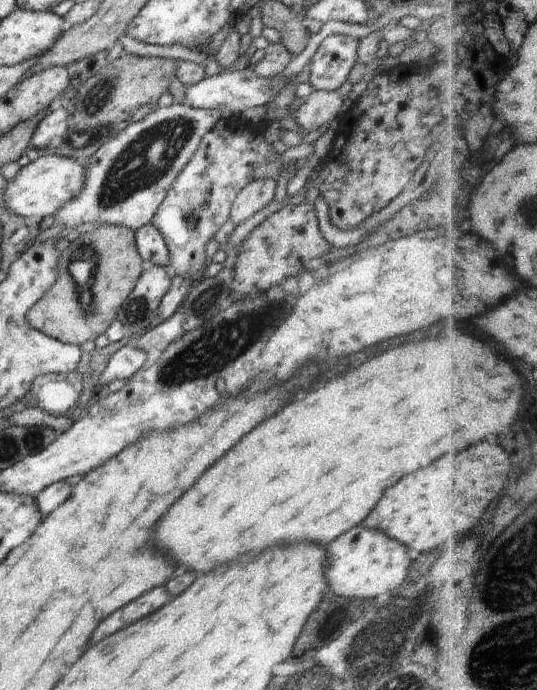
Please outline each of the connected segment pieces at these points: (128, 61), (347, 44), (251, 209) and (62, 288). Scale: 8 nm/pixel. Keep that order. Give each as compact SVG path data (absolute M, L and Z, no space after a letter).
M123 53L112 63L108 63L104 70L79 86L74 112L67 122L68 137L54 155L75 158L81 165L86 166L89 158L104 146L105 142L111 141L127 126L142 120L149 112L158 108L158 98L167 92L176 78L177 66L174 59Z
M350 35L327 36L312 57L308 82L315 91L338 91L357 62L359 40Z
M252 179L237 195L231 206L229 218L235 228L255 212L270 204L274 198L276 179Z
M100 225L93 231L72 237L71 244L61 252L56 282L27 312L27 321L32 328L65 343L80 346L88 340L96 340L117 318L120 306L136 286L142 274L142 261L135 243L135 231L125 226Z

